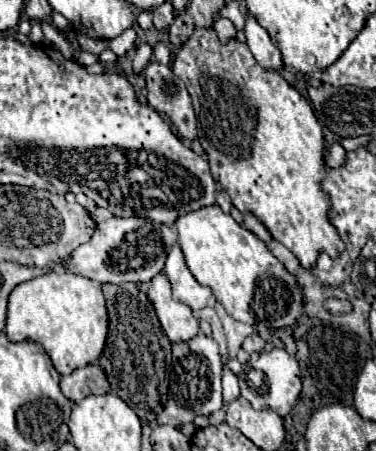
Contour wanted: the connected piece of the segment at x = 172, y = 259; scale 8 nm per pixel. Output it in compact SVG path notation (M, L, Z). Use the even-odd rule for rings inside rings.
M174 244L172 250L168 252L164 274L168 276L168 280L172 284L174 298L188 304L194 312L212 304L212 290L196 282L196 278L192 276L192 272L186 266L180 244Z

